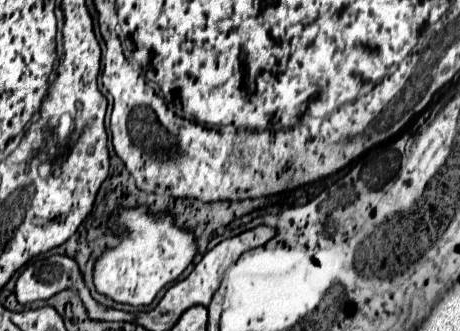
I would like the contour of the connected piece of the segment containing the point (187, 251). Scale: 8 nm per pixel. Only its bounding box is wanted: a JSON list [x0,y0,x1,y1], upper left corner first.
[95,208,195,306]

